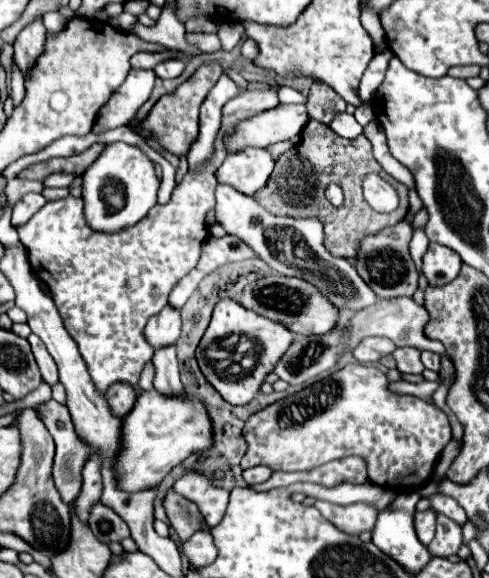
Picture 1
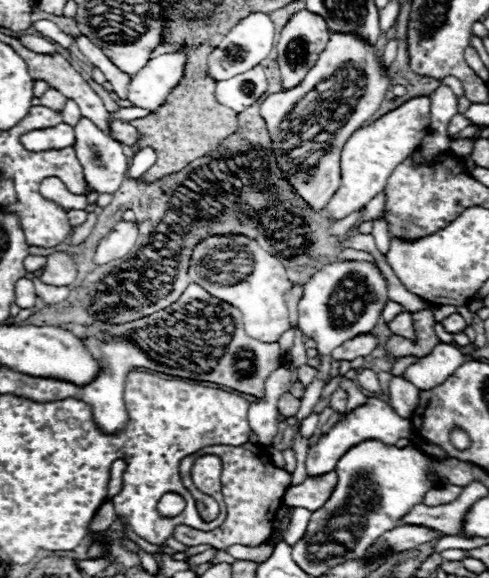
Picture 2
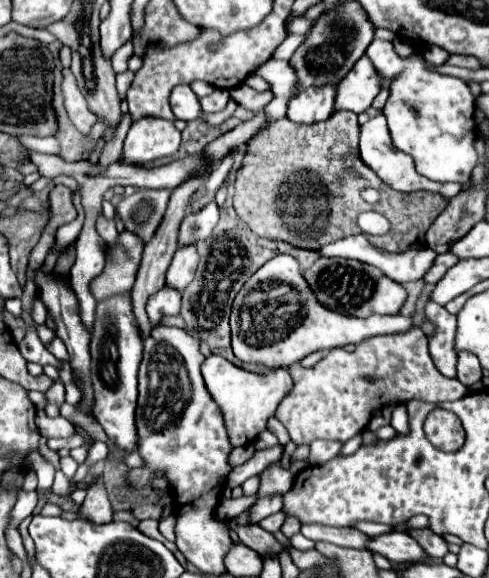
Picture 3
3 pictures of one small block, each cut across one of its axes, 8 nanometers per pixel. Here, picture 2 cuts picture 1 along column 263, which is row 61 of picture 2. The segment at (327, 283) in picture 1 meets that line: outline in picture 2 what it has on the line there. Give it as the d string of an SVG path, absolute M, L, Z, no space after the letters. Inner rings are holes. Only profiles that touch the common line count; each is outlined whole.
M262 12L250 14L248 18L238 22L224 36L224 40L210 52L210 56L208 56L208 76L212 80L226 80L226 78L232 78L236 74L246 72L254 64L260 64L270 54L270 50L274 46L274 38L276 38L276 32L274 32L274 24L268 18L268 14L262 14Z

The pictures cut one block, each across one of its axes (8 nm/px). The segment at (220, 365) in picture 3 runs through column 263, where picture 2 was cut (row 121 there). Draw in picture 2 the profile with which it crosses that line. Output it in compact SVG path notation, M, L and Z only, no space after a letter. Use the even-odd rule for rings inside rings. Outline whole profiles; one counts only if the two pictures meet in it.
M416 96L398 106L396 110L384 114L374 124L354 132L348 144L344 144L344 152L340 156L342 184L328 202L330 214L336 220L340 220L358 210L360 206L366 206L374 198L374 194L386 186L386 180L394 172L394 168L402 164L422 144L422 138L428 134L428 128L430 128L430 98Z

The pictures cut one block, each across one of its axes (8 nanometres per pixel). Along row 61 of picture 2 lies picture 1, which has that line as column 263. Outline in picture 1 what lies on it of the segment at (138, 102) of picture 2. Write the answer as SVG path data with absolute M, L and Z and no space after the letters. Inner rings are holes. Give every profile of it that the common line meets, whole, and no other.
M242 150L226 156L216 178L246 196L254 196L266 184L272 168L274 160L268 150Z

